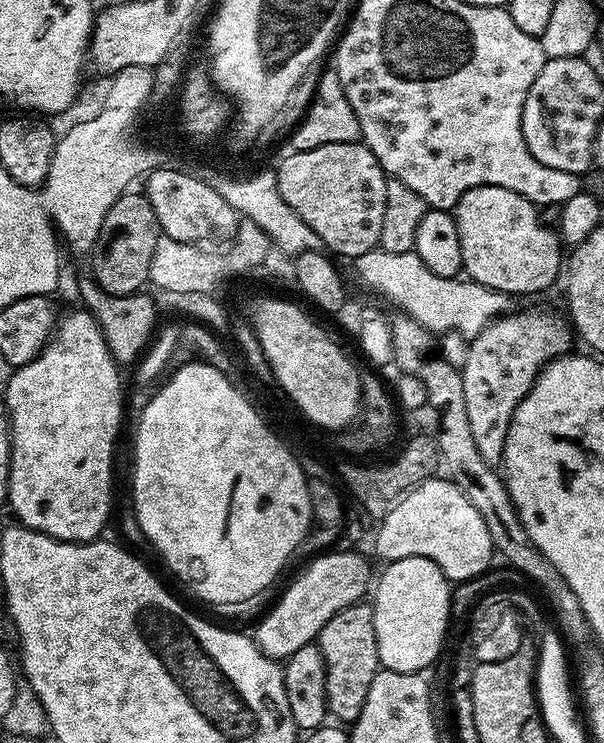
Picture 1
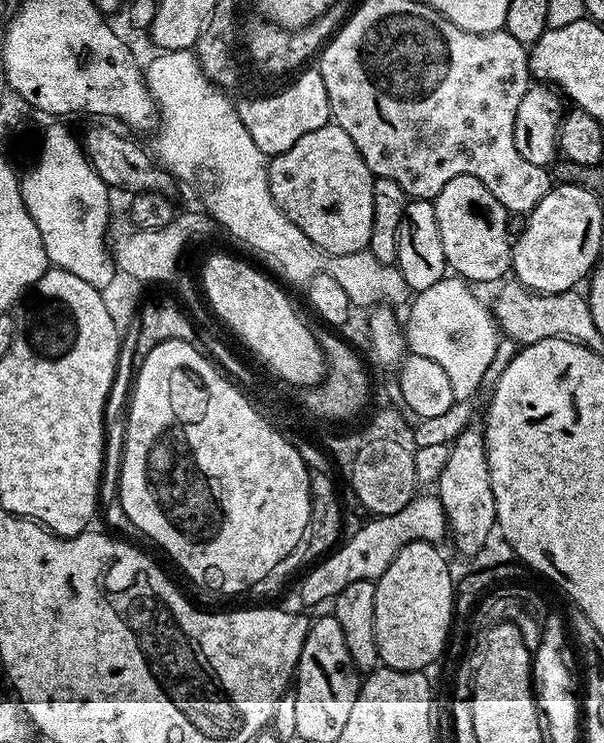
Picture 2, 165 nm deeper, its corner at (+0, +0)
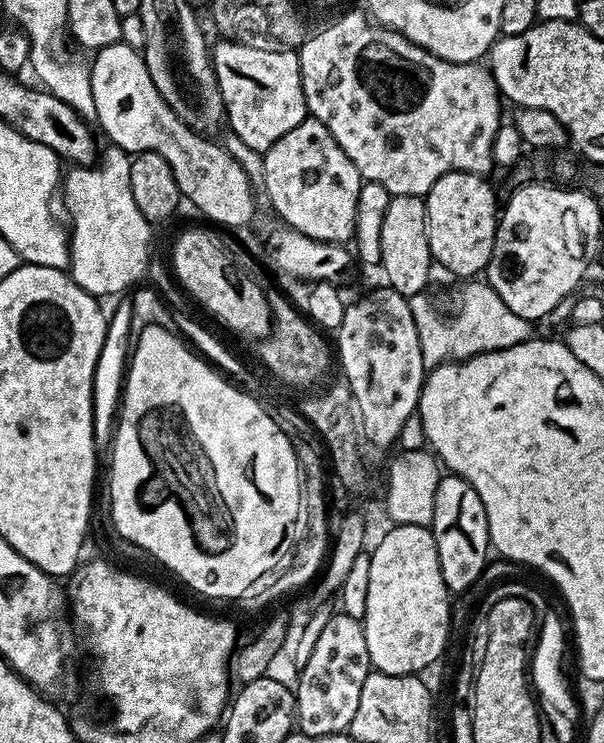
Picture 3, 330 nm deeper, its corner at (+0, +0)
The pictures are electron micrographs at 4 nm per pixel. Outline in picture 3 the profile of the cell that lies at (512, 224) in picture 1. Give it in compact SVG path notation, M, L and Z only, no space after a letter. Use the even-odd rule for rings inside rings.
M451 172L438 182L427 194L428 237L433 261L460 278L476 278L487 269L498 223L496 192L487 184L484 176L472 172Z

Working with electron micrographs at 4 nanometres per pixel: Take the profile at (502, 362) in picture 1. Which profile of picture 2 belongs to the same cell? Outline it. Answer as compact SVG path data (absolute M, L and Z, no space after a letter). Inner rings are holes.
M479 427L464 428L448 448L446 466L434 485L445 518L448 519L450 540L456 543L464 558L471 558L482 547L486 534L496 527L496 507L490 486L490 474L484 449L484 433Z

